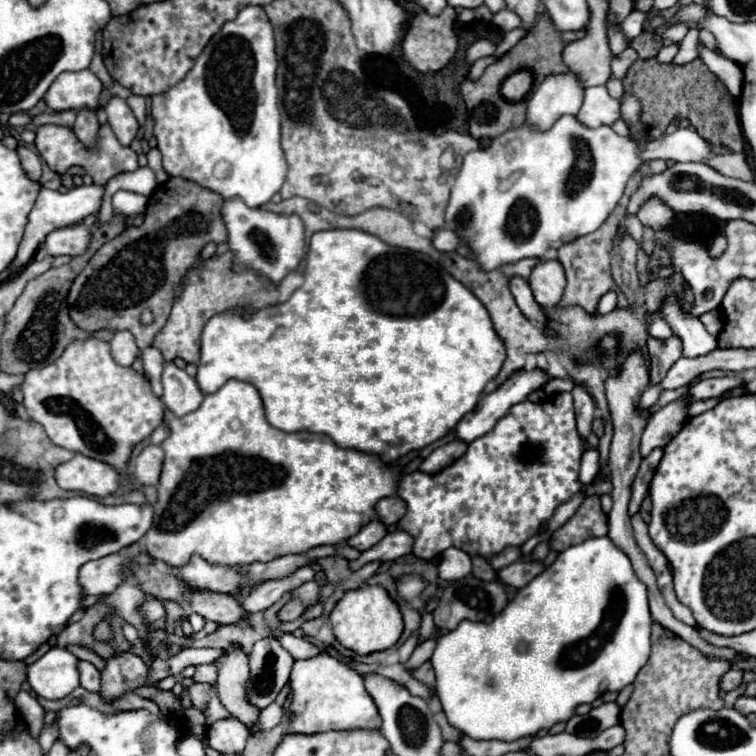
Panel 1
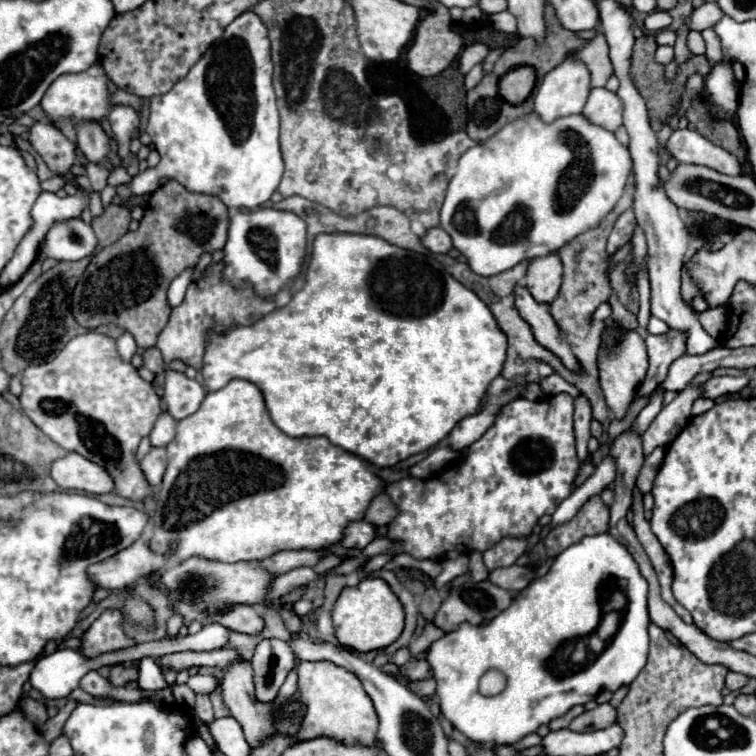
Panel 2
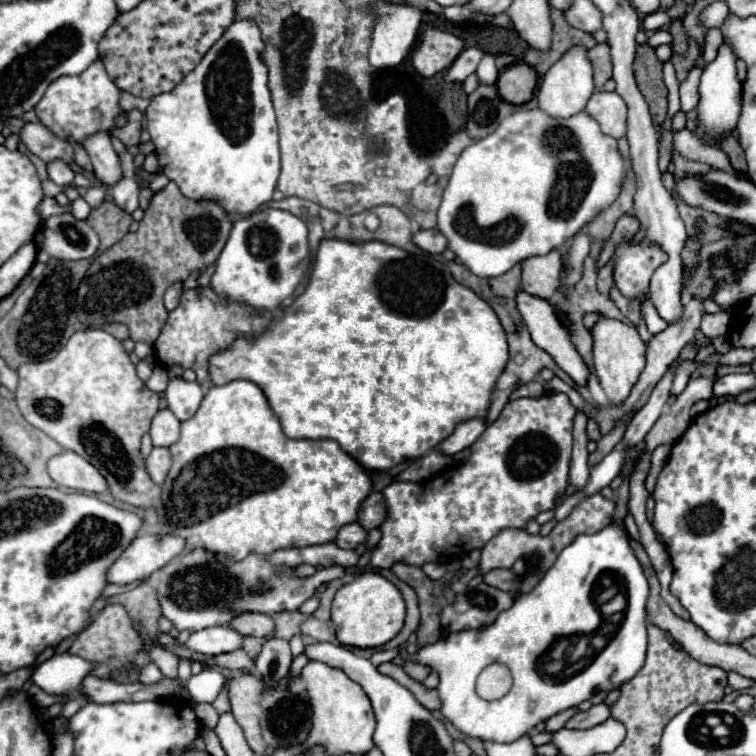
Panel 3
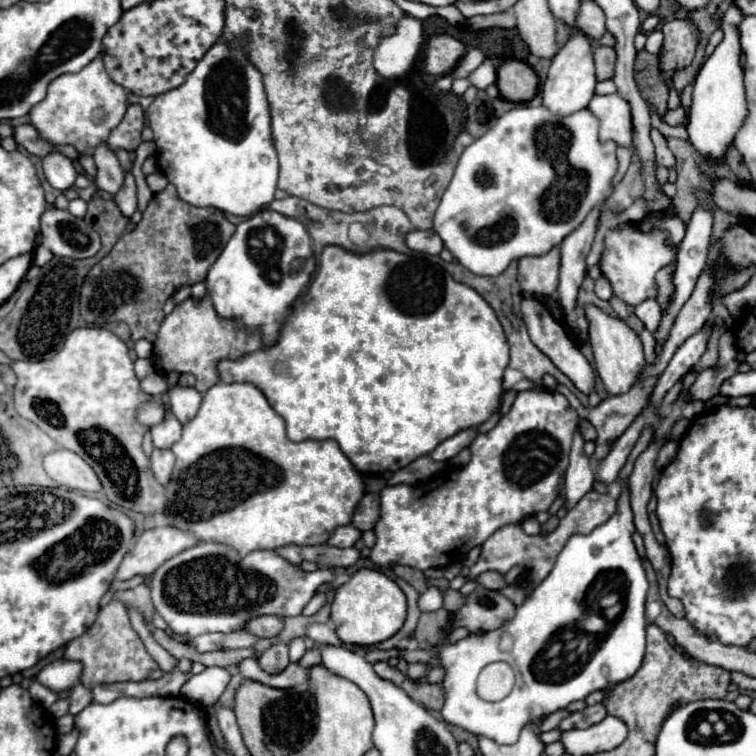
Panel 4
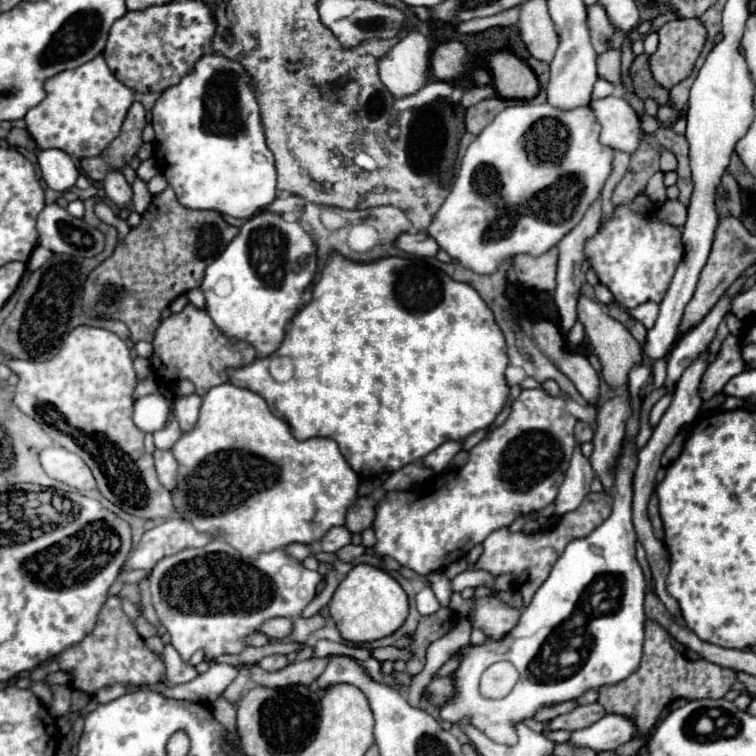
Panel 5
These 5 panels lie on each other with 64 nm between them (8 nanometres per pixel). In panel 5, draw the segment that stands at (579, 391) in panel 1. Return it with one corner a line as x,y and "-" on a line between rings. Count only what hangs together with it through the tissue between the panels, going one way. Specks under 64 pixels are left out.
576,446
576,452
572,456
572,464
566,470
564,482
558,488
558,496
554,500
556,508
554,514
562,516
570,510
576,510
580,506
580,502
584,500
584,496
590,492
590,484
594,478
594,470
590,466
590,460
582,456
580,446

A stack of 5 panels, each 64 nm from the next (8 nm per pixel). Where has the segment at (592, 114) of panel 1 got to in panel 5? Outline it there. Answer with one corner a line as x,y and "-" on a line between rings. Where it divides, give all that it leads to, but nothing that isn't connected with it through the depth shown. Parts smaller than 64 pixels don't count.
608,96
602,100
590,102
600,126
600,142
614,150
632,154
640,148
642,126
634,108
620,96

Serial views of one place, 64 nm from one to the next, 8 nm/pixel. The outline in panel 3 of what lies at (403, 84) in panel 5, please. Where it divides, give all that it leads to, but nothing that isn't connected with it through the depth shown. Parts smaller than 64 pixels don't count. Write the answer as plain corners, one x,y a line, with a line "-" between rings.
376,4
378,22
372,34
370,64
378,70
388,66
400,66
414,50
422,14
414,6
396,6
396,4

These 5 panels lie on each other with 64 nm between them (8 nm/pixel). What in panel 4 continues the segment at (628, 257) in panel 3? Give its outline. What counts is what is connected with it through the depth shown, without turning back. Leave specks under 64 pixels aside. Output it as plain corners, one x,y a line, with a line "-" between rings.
624,222
604,236
604,250
600,256
600,272
612,284
614,296
618,296
628,306
638,306
648,298
658,296
656,272
676,262
678,250
668,242
668,232
652,228
650,232
642,232
638,224

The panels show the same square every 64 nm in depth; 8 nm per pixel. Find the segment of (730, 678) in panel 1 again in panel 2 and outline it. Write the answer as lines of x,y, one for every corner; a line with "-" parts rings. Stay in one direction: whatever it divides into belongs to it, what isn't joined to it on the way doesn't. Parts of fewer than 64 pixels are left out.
728,672
726,676
726,688
728,690
736,690
736,688
742,688
748,684
748,678
744,674
738,674
738,672

